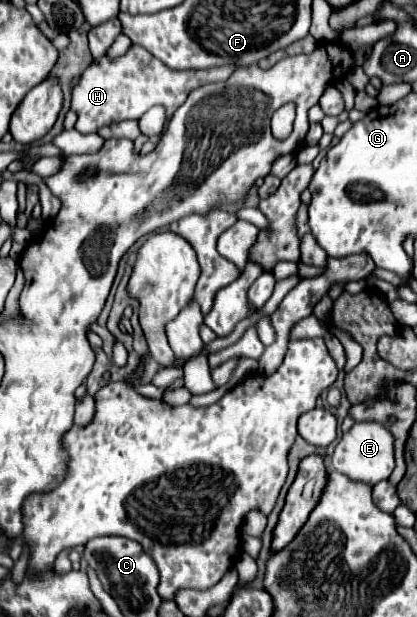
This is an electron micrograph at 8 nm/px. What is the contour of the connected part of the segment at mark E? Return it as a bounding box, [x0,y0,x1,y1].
[332,422,394,484]

